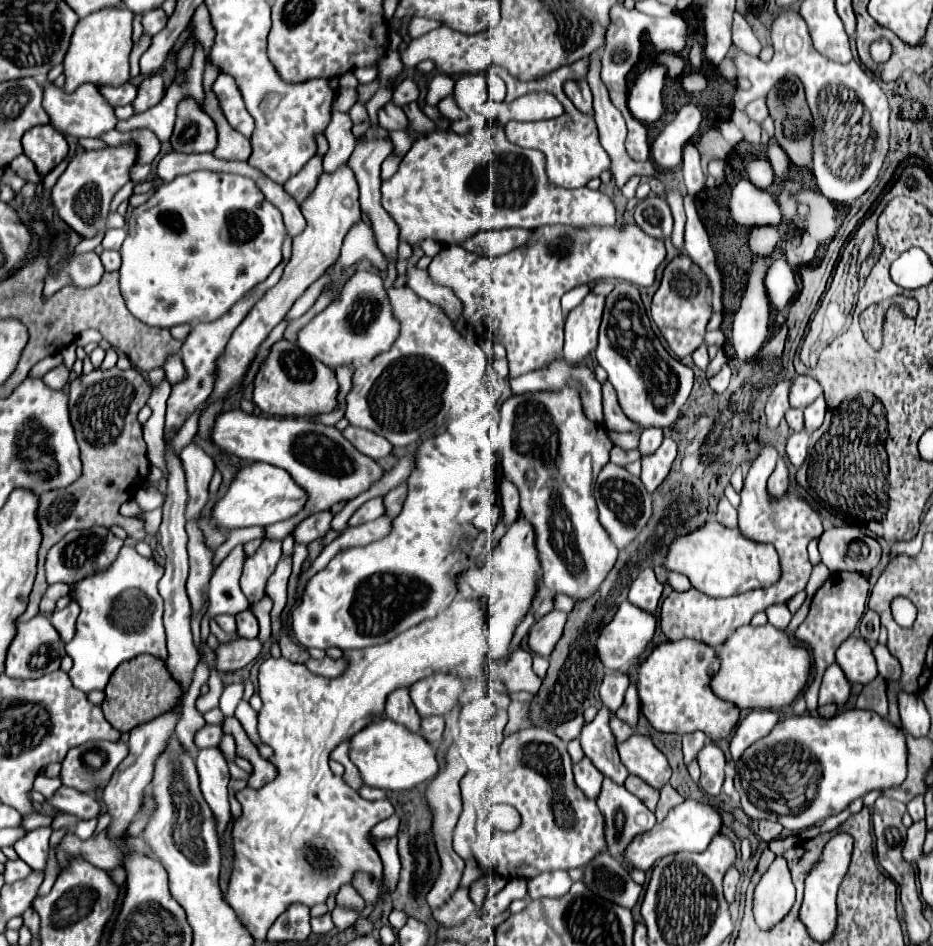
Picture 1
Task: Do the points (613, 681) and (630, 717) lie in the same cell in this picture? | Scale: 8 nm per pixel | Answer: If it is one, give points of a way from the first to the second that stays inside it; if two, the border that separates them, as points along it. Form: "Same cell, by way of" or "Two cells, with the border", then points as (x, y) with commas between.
Two cells, with the border (615, 711), (618, 710), (618, 708), (620, 708), (620, 706), (622, 706), (622, 704), (624, 703), (626, 690), (632, 682)

